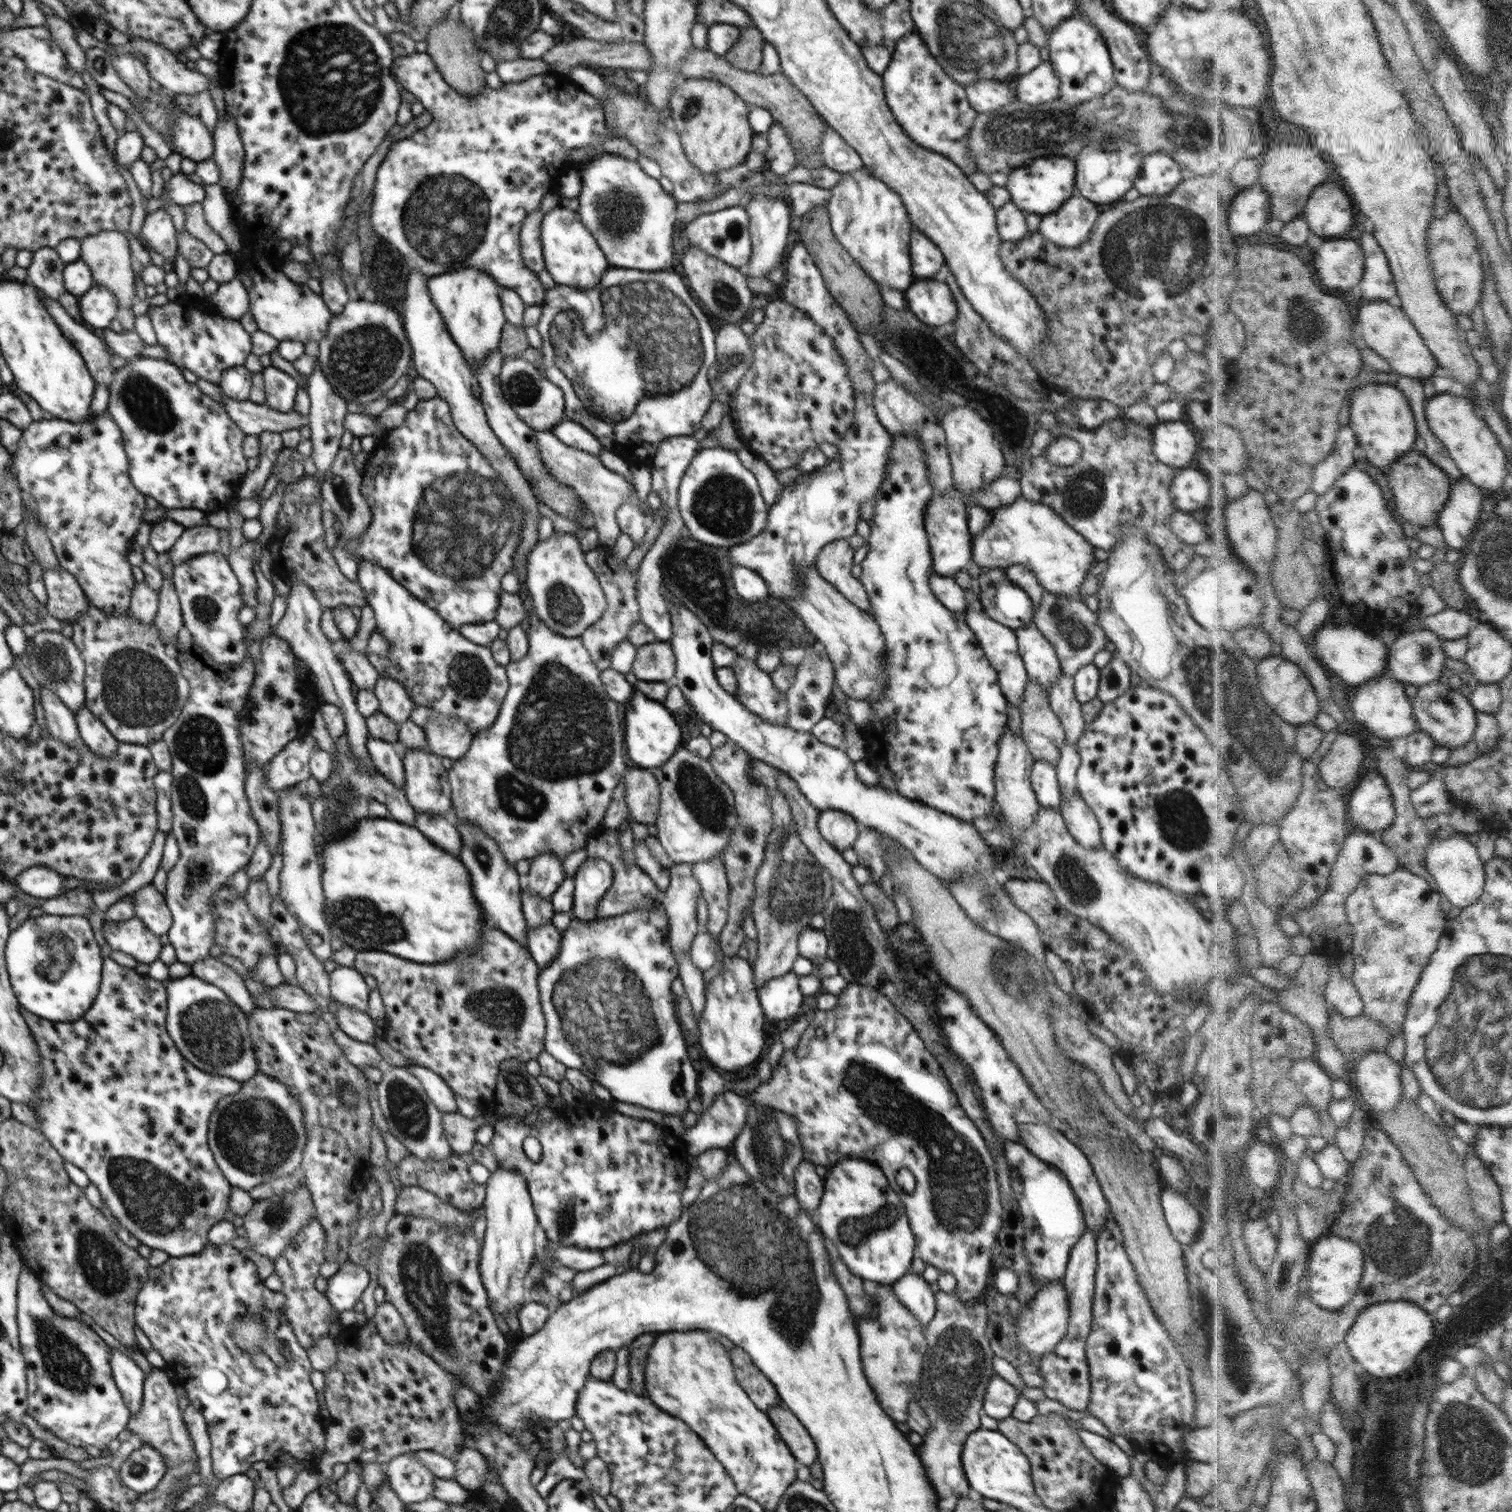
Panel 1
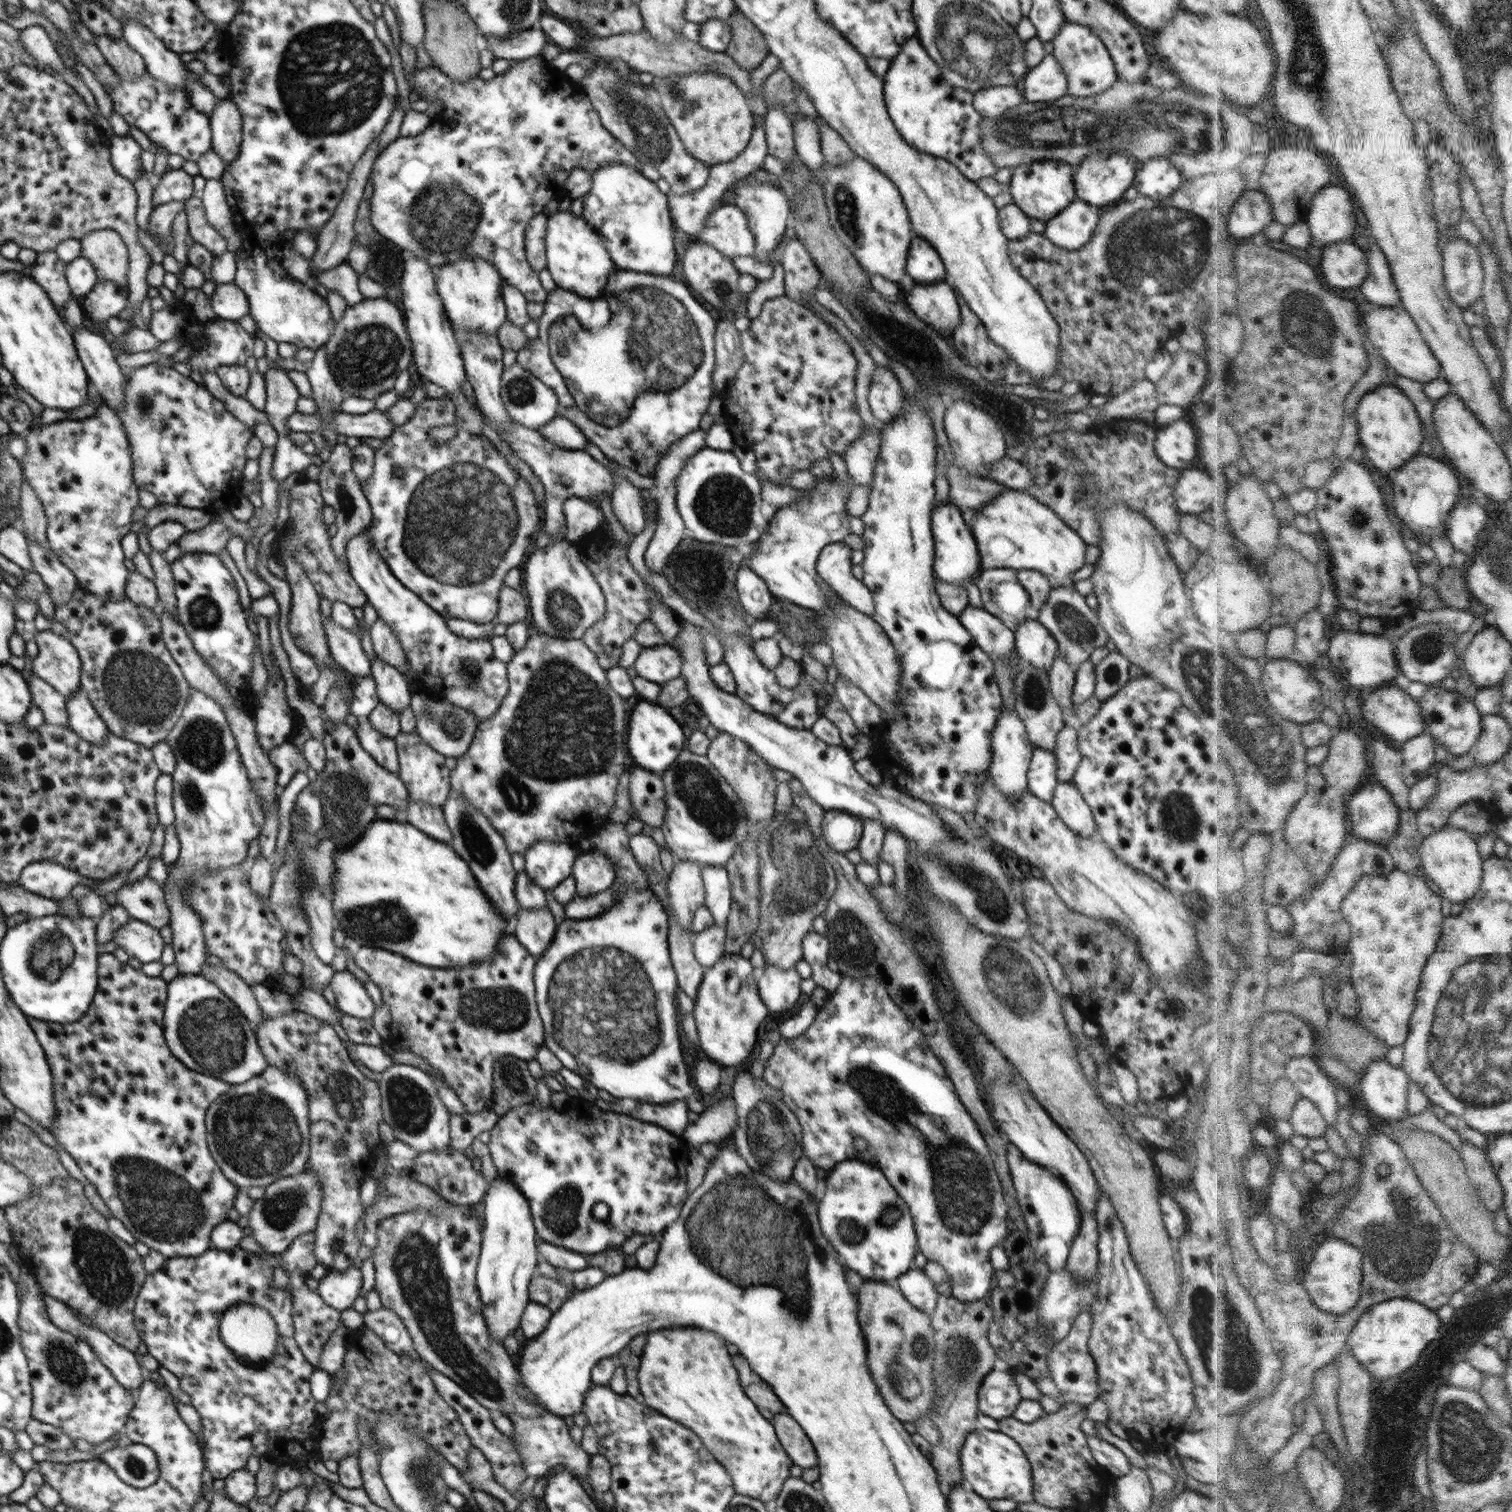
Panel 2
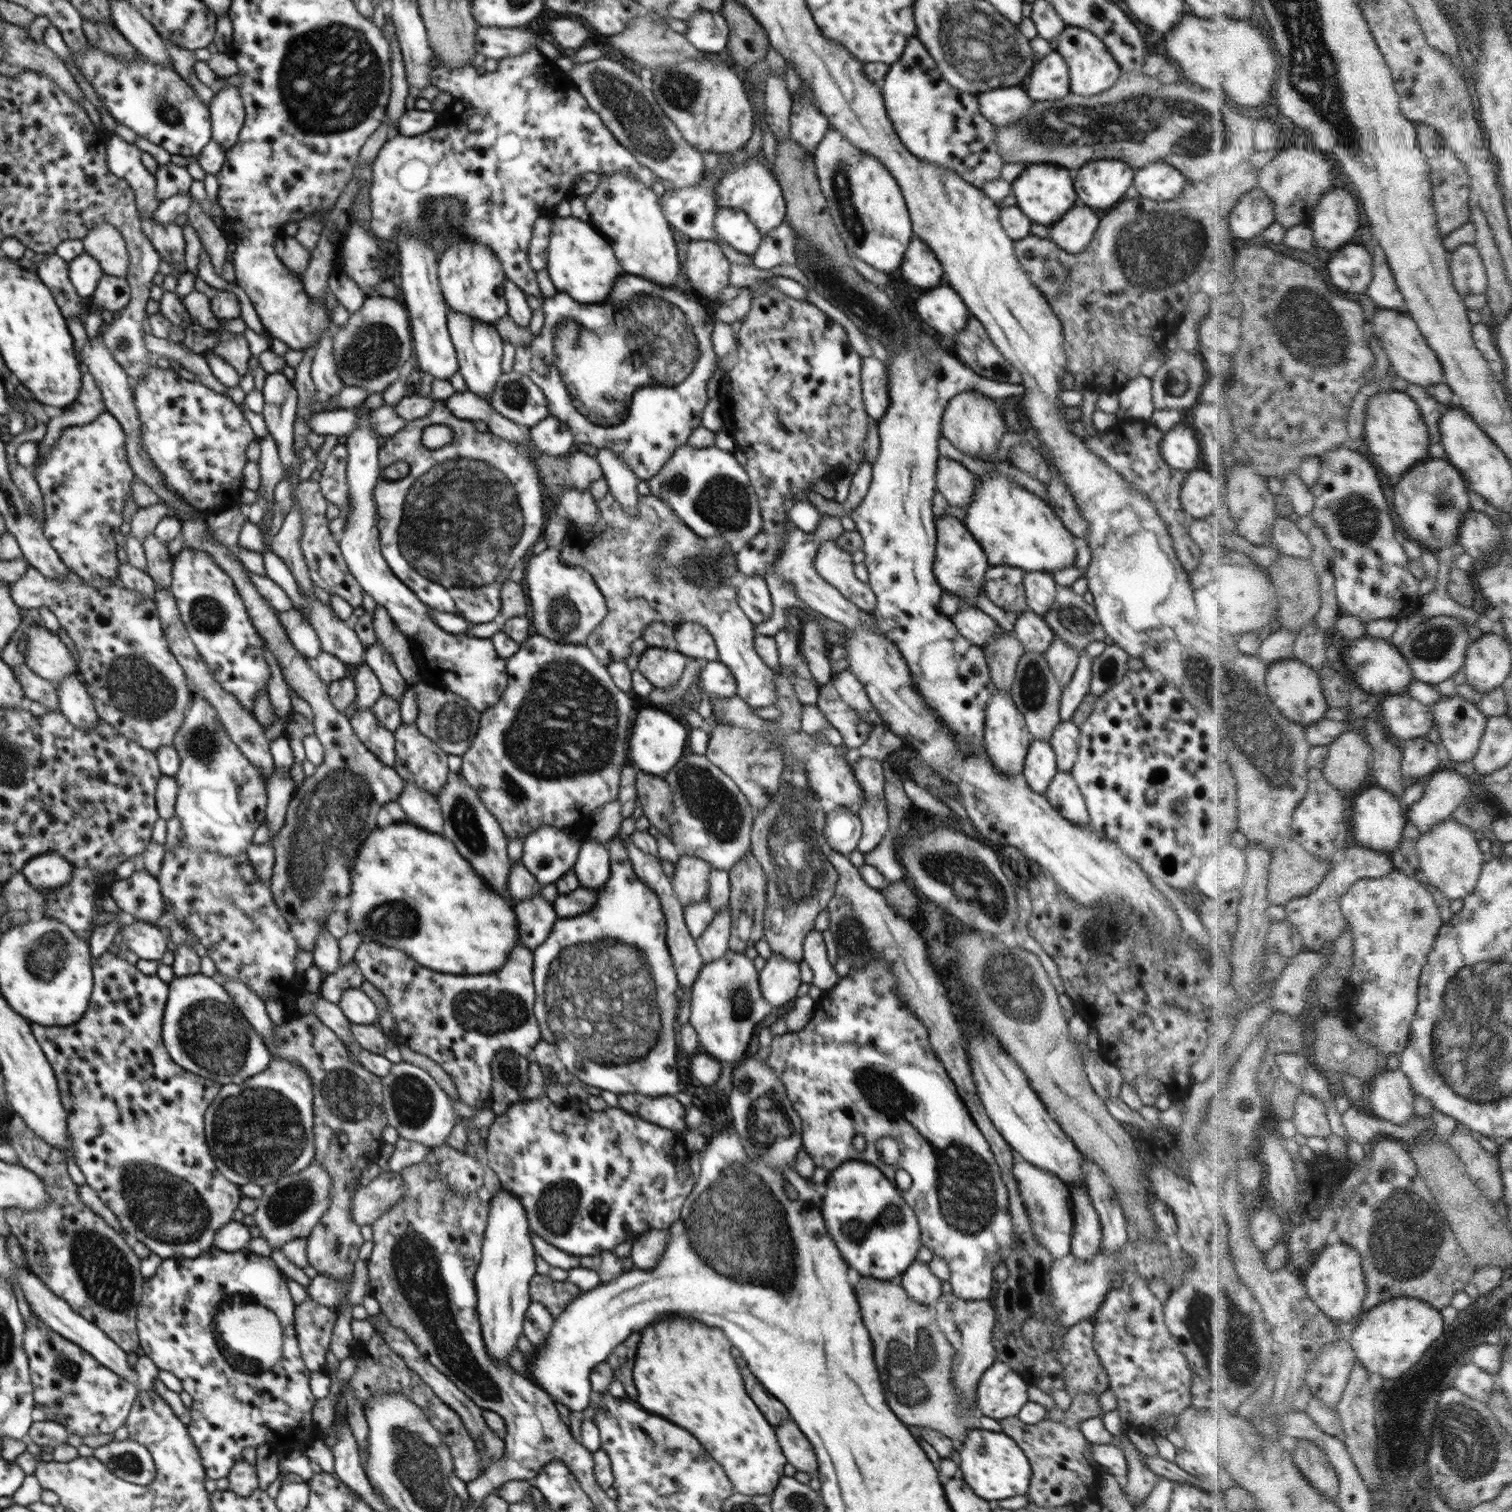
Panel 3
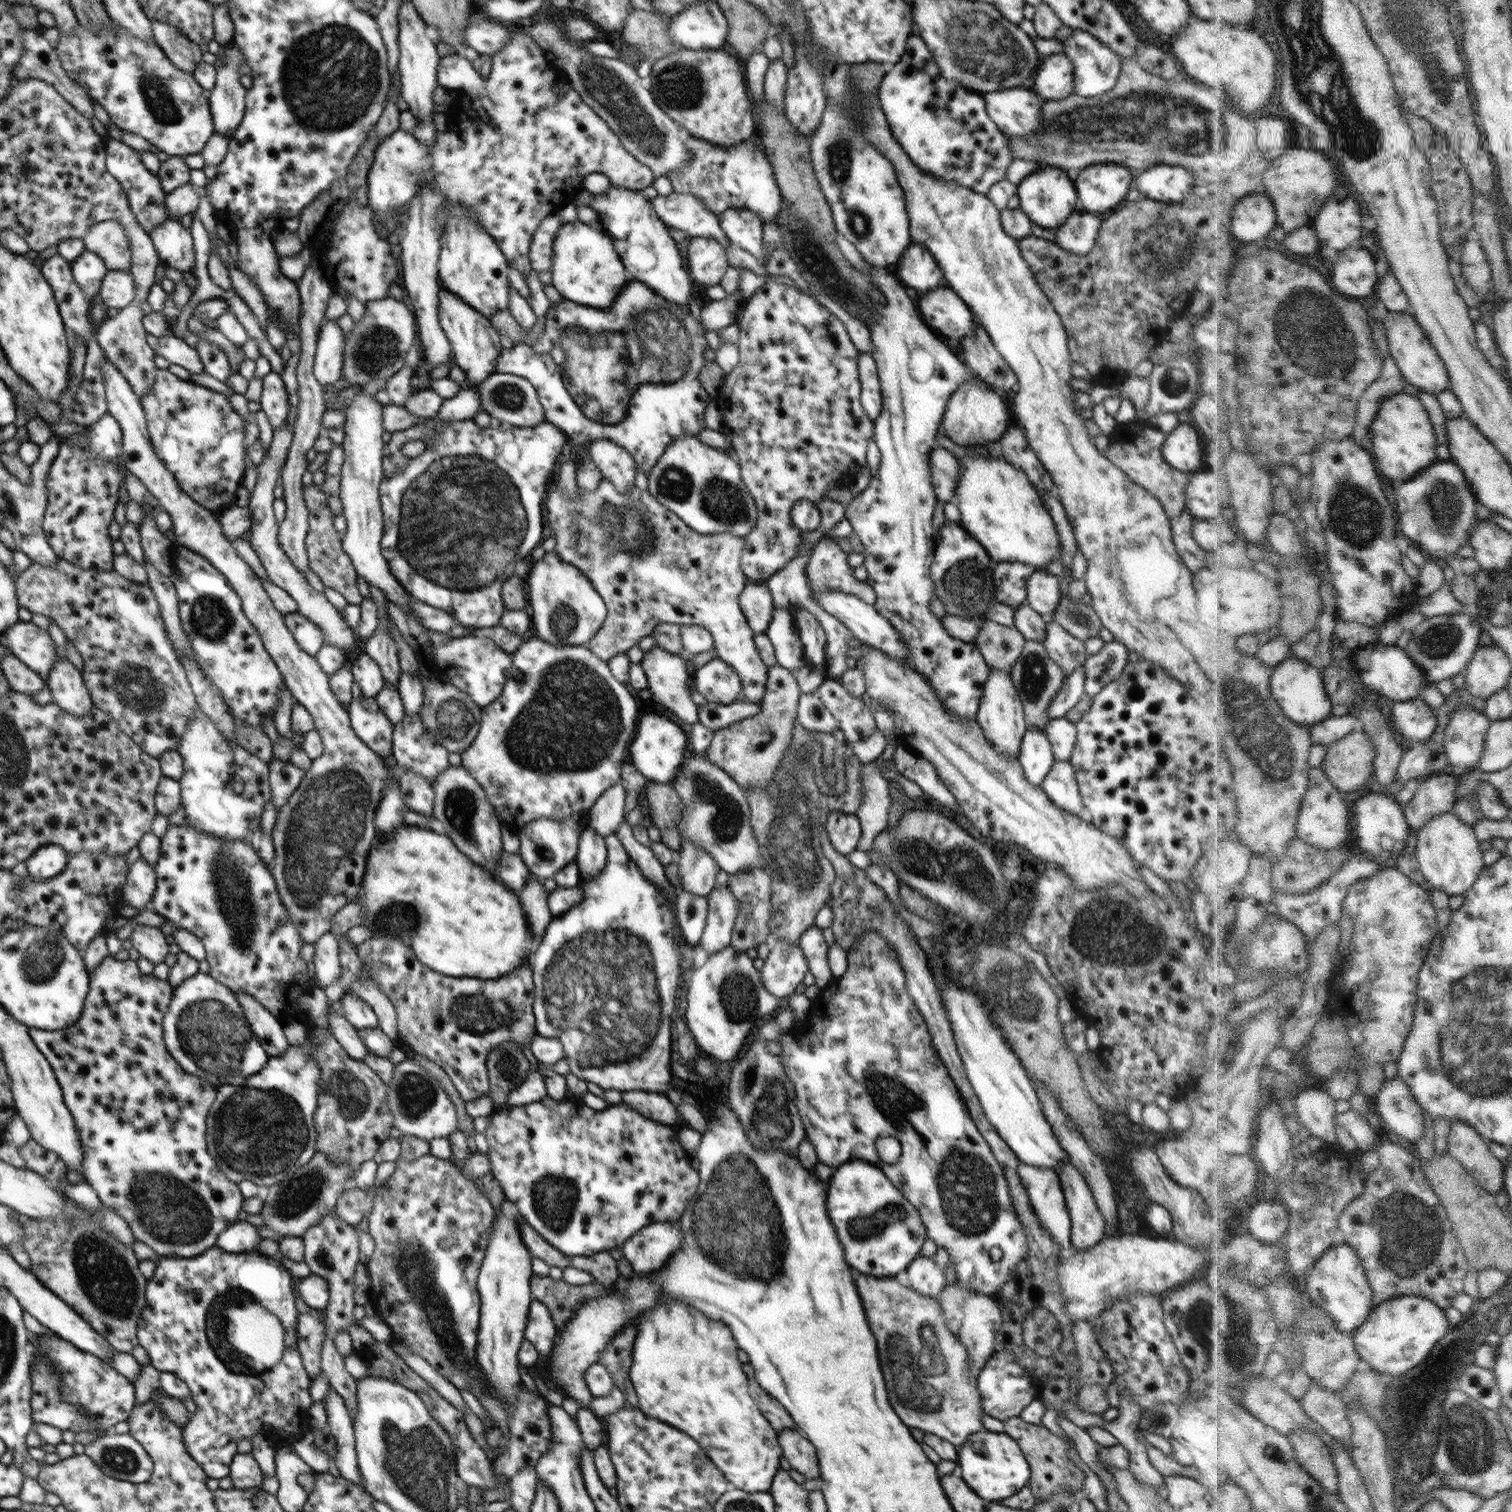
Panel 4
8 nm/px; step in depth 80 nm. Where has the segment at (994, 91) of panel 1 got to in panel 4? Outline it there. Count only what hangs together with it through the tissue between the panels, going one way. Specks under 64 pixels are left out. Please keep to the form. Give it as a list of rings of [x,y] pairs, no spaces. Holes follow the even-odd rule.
[[[1014,87],[982,94],[986,112],[994,124],[1008,137],[1028,137],[1042,130],[1040,109],[1043,100],[1030,87]]]

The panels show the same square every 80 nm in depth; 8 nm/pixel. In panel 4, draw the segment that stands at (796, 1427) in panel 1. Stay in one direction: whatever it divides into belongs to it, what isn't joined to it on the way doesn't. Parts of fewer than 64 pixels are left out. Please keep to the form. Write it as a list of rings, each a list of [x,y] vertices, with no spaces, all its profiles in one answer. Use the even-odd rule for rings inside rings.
[[[785,1428],[777,1435],[779,1445],[783,1450],[783,1457],[791,1464],[791,1468],[803,1474],[806,1480],[820,1480],[819,1462],[816,1447],[798,1429]]]

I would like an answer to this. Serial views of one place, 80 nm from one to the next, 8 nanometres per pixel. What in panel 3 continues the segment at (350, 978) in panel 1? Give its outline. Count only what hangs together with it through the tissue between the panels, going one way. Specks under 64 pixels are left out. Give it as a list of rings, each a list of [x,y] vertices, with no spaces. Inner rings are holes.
[[[348,987],[344,989],[337,1005],[350,1023],[372,1025],[377,1018],[376,1005],[360,988]]]

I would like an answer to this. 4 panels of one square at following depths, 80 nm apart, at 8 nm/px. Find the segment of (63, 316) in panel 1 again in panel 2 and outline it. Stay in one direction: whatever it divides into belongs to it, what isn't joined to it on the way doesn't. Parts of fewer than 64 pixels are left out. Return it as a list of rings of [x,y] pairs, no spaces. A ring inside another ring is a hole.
[[[87,326],[69,330],[91,386],[103,396],[104,404],[114,412],[119,411],[123,407],[126,371],[117,364],[113,347],[101,335],[90,332]]]

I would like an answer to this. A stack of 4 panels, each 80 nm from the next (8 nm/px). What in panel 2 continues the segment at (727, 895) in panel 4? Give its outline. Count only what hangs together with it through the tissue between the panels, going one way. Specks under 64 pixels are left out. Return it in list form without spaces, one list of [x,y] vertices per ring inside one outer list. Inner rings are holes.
[[[713,924],[710,928],[694,934],[695,938],[692,940],[694,956],[705,968],[714,966],[726,954],[725,928],[726,924]]]

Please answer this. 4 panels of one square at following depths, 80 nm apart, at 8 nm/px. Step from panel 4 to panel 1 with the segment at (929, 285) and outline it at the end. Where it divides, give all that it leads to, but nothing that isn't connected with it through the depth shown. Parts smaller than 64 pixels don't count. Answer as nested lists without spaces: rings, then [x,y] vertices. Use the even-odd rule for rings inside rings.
[[[916,227],[911,230],[909,249],[914,280],[934,279],[945,265],[942,251]]]

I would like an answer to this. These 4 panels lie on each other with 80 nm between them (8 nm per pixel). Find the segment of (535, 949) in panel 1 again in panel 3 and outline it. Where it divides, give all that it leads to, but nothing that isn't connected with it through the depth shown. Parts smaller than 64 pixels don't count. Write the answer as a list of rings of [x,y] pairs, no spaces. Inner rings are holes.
[[[540,892],[536,897],[516,902],[515,910],[520,942],[533,951],[548,938],[558,917],[552,904],[544,900]]]

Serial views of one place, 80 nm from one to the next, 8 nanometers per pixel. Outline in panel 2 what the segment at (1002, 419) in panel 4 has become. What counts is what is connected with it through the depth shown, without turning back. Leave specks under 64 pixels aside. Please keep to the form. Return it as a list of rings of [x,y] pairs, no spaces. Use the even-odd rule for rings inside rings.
[[[963,400],[949,401],[944,413],[944,431],[948,436],[950,450],[954,454],[953,464],[965,470],[970,476],[986,478],[994,462],[1005,456],[1006,444],[1002,430],[991,415]]]

